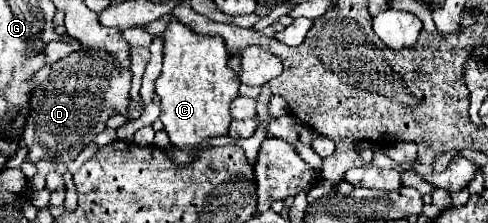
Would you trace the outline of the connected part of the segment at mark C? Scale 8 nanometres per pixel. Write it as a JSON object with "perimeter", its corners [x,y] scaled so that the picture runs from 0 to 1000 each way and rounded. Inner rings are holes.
{"perimeter":[[[352,90],[336,143],[336,305],[320,350],[320,430],[328,435],[330,507],[326,534],[336,547],[336,574],[348,610],[348,637],[361,646],[377,682],[406,682],[410,637],[426,610],[467,601],[471,565],[471,457],[488,430],[488,323],[467,296],[471,242],[463,233],[463,188],[455,161],[406,161],[389,143],[389,126]]]}

